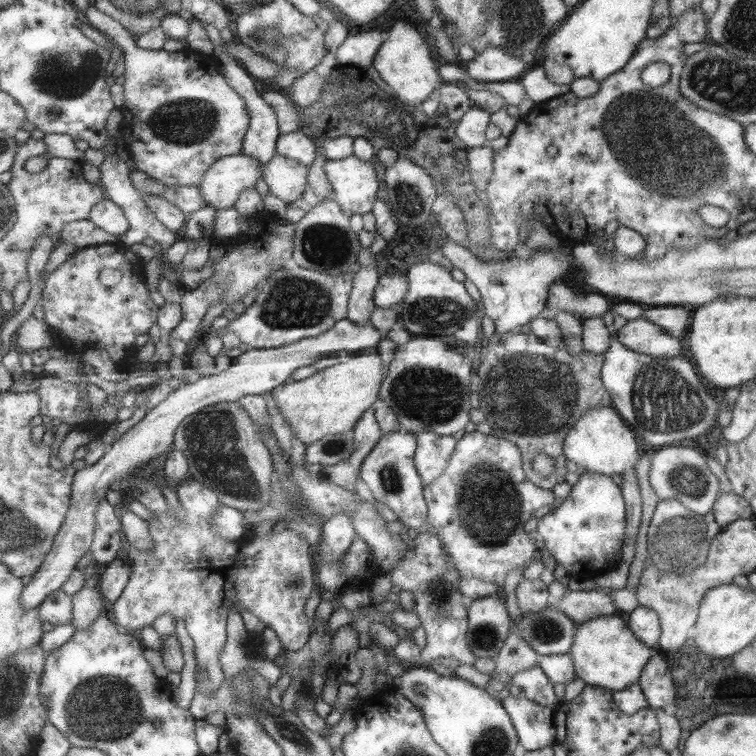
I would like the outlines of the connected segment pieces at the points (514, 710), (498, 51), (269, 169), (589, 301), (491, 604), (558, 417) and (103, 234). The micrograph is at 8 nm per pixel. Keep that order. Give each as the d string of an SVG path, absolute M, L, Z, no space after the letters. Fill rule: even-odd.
M511 690L503 707L512 719L518 740L527 751L557 744L555 719L557 709L542 706Z
M486 47L463 66L472 78L472 83L475 81L506 82L521 79L528 71L526 70L528 63L522 57L512 55L502 47Z
M278 153L266 166L266 180L271 192L290 204L300 200L310 184L311 166Z
M554 282L548 288L546 306L541 316L552 320L558 311L568 311L579 318L589 319L602 317L608 312L608 300L602 294L588 294L582 296L562 282Z
M482 597L468 603L467 641L476 657L495 658L512 628L502 597Z
M494 333L486 342L486 350L484 350L484 358L482 358L482 364L479 365L477 374L481 378L480 389L478 389L478 394L480 396L480 410L486 414L486 421L488 421L493 427L494 436L498 438L504 438L509 442L514 442L515 446L518 446L521 456L522 456L522 469L524 475L527 477L529 482L532 482L535 486L542 488L544 490L552 491L554 486L560 484L560 482L566 481L567 474L567 466L566 466L566 458L564 457L563 447L564 447L564 438L566 438L566 432L569 431L576 422L578 422L578 418L586 412L586 410L590 410L590 408L596 408L600 406L611 406L612 401L610 398L610 393L606 390L606 387L603 385L601 379L601 370L604 364L604 355L603 354L594 354L593 352L588 352L586 350L582 351L580 355L573 355L566 349L566 342L560 343L560 347L552 347L552 345L548 345L544 343L539 337L535 334L528 334L526 338L522 338L520 333L506 333L504 335L498 335L498 333ZM538 454L546 454L551 458L555 459L557 463L555 465L555 472L548 477L539 476L532 469L532 462L534 458Z
M90 218L71 222L66 225L66 228L61 232L64 243L72 243L80 246L81 249L86 247L100 247L109 243L120 244L123 237L118 237L101 229Z

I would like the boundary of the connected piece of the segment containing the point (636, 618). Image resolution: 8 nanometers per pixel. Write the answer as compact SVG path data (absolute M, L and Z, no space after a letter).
M638 605L628 616L628 626L646 646L657 649L661 634L658 613L650 607Z

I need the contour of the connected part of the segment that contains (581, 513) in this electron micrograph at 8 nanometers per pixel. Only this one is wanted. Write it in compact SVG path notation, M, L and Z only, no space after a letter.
M582 471L580 480L571 487L560 508L539 520L535 536L548 548L557 564L566 569L568 576L593 577L620 562L614 558L625 543L626 518L621 486L616 485L612 477Z

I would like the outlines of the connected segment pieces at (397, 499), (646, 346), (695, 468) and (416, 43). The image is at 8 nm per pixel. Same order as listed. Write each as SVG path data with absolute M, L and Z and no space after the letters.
M400 430L382 435L379 444L373 447L363 461L359 476L371 499L382 502L398 515L398 520L404 525L420 532L422 525L427 522L429 509L423 495L425 487L422 478L415 468L416 447L416 433Z
M646 317L629 320L618 330L618 341L626 348L654 357L677 357L683 354L682 342Z
M678 444L666 445L660 451L650 452L650 485L659 499L678 499L694 513L706 515L713 512L713 507L721 495L719 480L712 473L705 456L692 447Z
M396 20L392 24L388 40L380 46L373 61L374 66L381 71L382 78L397 91L399 99L414 107L428 100L433 90L442 83L425 38L404 20Z

